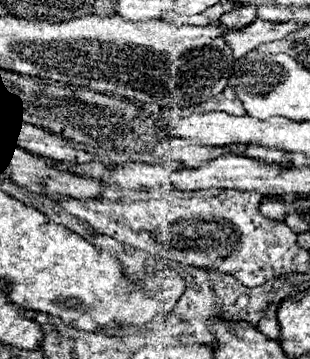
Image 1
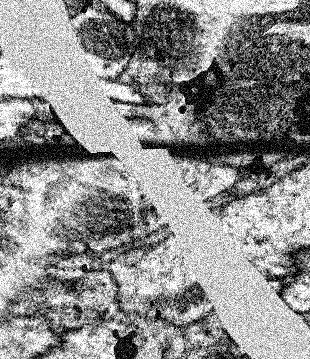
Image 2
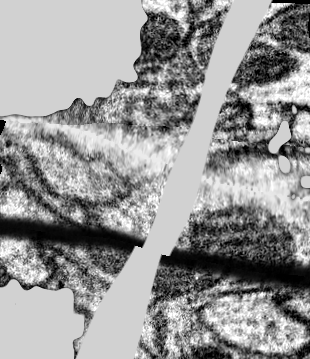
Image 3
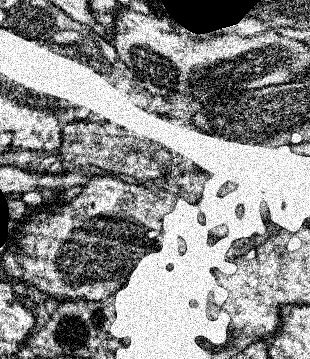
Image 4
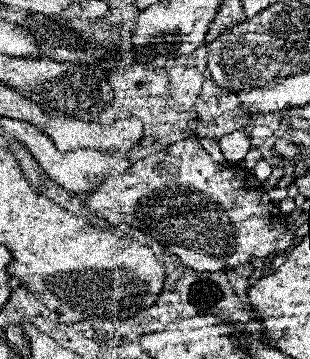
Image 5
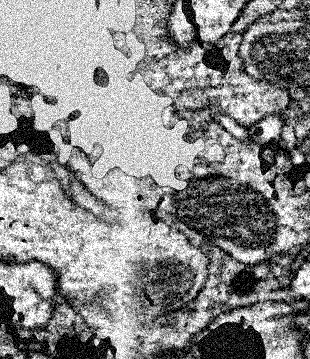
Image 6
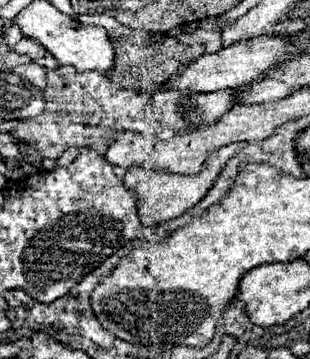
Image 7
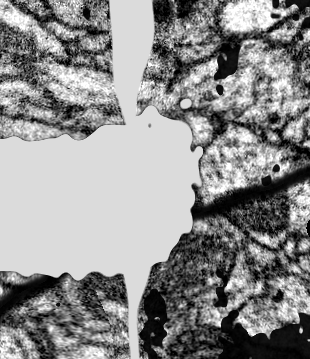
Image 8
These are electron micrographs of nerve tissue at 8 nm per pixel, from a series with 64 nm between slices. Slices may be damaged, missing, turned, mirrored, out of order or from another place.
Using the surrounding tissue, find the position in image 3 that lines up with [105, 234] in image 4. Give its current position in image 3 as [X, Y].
[259, 235]

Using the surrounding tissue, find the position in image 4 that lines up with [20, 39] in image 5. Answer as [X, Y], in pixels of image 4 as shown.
[295, 69]

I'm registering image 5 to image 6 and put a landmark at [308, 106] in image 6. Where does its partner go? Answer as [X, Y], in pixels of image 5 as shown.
[280, 123]

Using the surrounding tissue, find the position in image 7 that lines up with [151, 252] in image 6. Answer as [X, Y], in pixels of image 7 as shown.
[151, 282]

